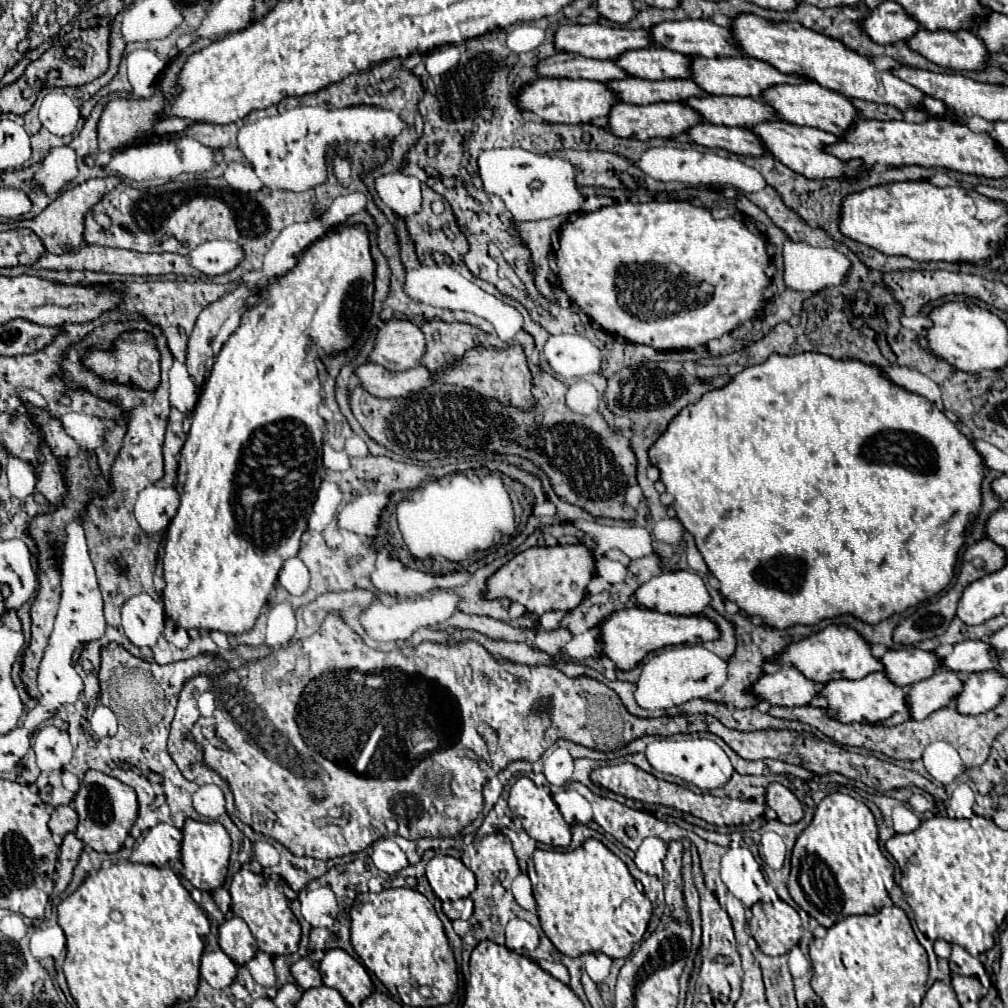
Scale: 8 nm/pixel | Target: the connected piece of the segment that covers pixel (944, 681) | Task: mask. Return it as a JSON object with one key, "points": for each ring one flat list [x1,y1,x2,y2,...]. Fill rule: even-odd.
{"points":[[937,669,929,679,913,683,907,693,907,709,911,709,911,719,923,721,929,713,949,705,959,691,959,673,947,669]]}

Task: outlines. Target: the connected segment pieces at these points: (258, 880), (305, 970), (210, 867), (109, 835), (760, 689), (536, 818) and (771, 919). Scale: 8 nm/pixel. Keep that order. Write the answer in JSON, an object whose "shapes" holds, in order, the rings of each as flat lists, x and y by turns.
{"shapes":[[[241,869,233,875,233,883,229,891,233,899,233,913,249,925,251,933,257,939,257,947,261,951,265,951,271,957,291,955,297,951,297,945,301,939,301,927,293,911,289,909,289,901,283,893,283,887,277,881,263,875,255,875,247,869]],[[309,957,299,959,297,963,291,965,291,975,295,977,297,985,303,989,311,989,311,987,321,987,321,973,319,973,319,965,313,963]],[[187,819,183,825,183,843,181,843,181,863,185,867,183,877,197,887,199,891,213,891,225,883,227,865,231,853,231,839,225,827,219,821,193,821]],[[87,771,73,801,75,801,75,811,79,815,79,825,75,829,79,841,93,847,95,851,105,851,105,853,119,851,137,819,135,791,129,785,121,783,119,779,109,777,101,771]],[[787,665,771,675,759,677,755,685,751,685,751,695,759,701,769,701,779,707,795,707,807,705,815,695,815,683,805,679,795,667]],[[519,777,513,783,511,793,509,793,509,809,517,815,523,829,535,841,541,841,541,843,553,845,553,847,569,847,569,843,571,843,571,827,567,825,567,821,563,821,563,815,559,813,559,807,555,805,551,793,539,789,529,777]],[[771,901,771,903,757,903,751,907,751,919,749,919,749,935,757,941,759,949,771,957,785,955,793,945,799,943,803,937,803,925,797,915,797,911,787,905,785,901]]]}

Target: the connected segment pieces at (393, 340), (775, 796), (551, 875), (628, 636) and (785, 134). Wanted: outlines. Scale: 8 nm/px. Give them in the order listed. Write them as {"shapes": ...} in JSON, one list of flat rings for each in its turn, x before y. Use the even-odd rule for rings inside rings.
{"shapes":[[[393,319,385,321,379,329,369,361,383,365,389,371,405,371,419,365,423,349,423,333,411,321]],[[769,783,765,797,767,805,777,813,781,823,797,823,803,817,803,807,789,787,781,783]],[[587,839,575,851,543,851,537,849,528,862,527,874,537,901,537,915,545,935,567,957,579,957,583,953,605,953,611,959,629,957,635,943,641,941,647,923,651,919,651,901,635,887,627,865,611,853,601,841]],[[633,607,633,609,621,609,613,611,601,621,601,657,611,659,617,669,631,671,635,665,651,651,657,651,667,645,679,645,679,643,703,643,703,641,713,641,719,637,717,625,705,617,695,617,695,615,663,615,657,611]],[[763,121,763,125,755,125,755,129,751,129,751,133,759,133,759,137,763,137,763,145,767,145,767,151,783,161,789,169,809,177,809,179,829,179,829,177,843,177,841,169,843,169,843,161,835,159,833,155,827,155,823,151,825,145,835,143,839,137,833,133,825,133,813,127,799,127,799,125,791,125,785,121]]]}

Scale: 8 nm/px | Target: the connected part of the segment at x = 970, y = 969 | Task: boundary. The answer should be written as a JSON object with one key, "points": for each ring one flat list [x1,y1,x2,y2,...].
{"points":[[953,945,953,953,951,953,951,957,949,957,949,967,951,967,953,973,977,977,987,989,992,985,990,976,979,958,971,957,971,955,967,953,963,947,959,947,959,945]]}

